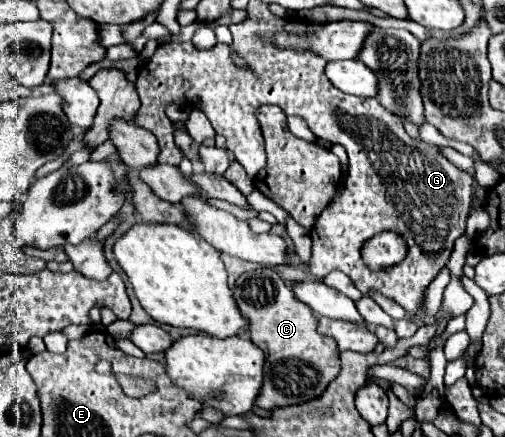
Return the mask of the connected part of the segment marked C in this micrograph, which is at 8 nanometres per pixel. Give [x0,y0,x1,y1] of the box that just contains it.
[235,268,341,410]

